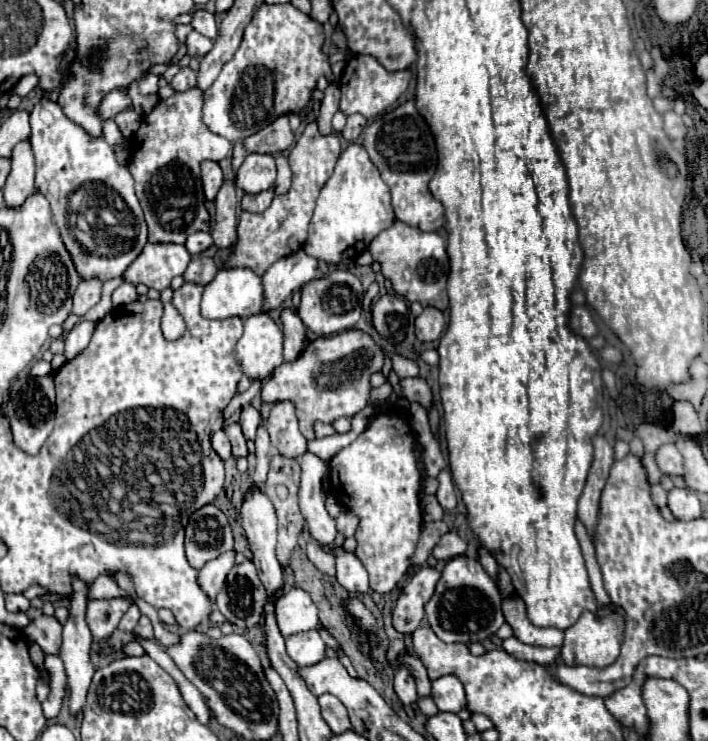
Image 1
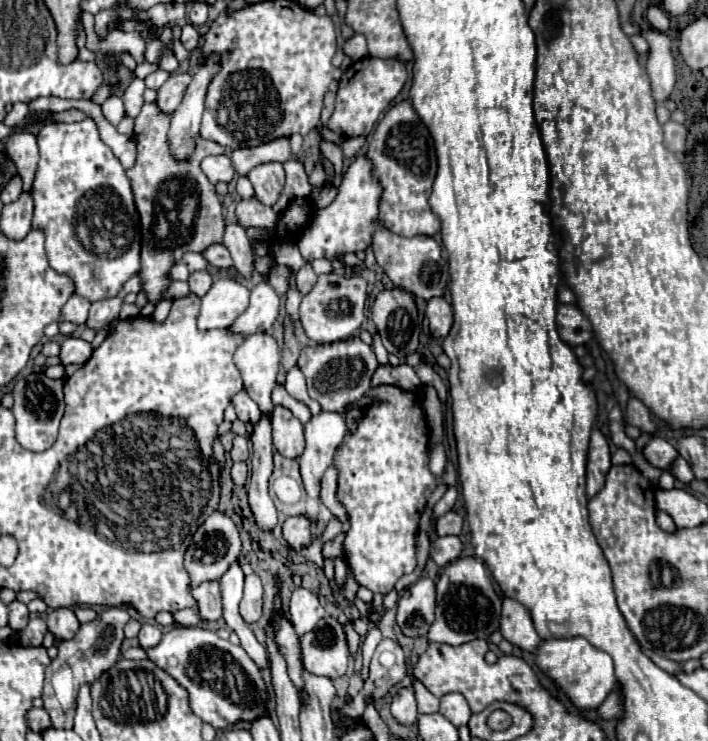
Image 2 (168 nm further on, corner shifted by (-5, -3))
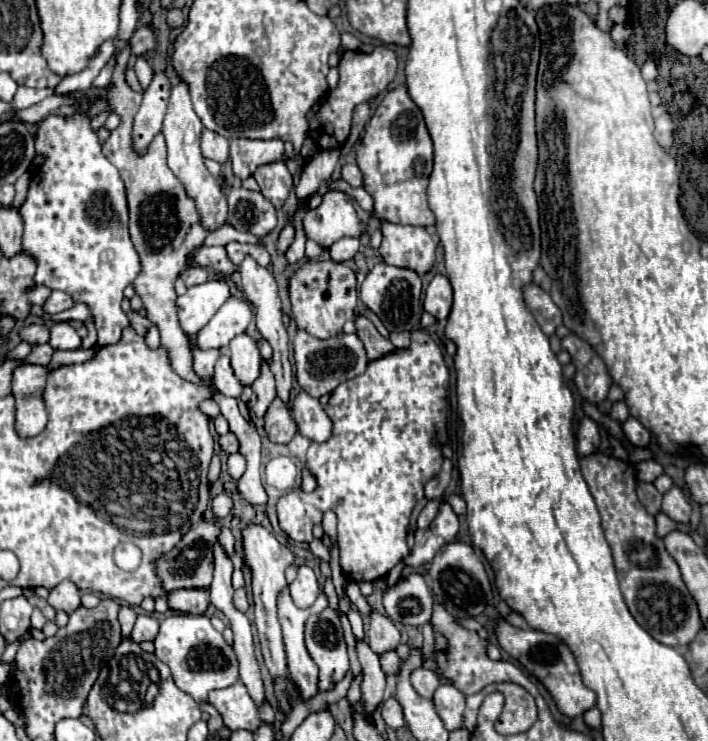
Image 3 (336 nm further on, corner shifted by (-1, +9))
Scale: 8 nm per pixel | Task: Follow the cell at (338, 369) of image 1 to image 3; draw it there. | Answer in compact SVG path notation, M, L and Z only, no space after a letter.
M298 330L292 344L294 344L298 384L302 386L302 390L306 390L314 398L330 394L342 380L350 380L350 378L360 376L368 366L364 346L362 346L362 342L358 340L356 334L340 332L338 336L334 336L330 340L320 340L320 338L310 336L308 332Z

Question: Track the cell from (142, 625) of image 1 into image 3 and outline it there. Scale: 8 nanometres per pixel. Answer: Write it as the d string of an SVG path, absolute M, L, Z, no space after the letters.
M140 614L130 638L134 642L144 642L144 640L154 640L156 634L158 634L158 620L148 616L148 614Z

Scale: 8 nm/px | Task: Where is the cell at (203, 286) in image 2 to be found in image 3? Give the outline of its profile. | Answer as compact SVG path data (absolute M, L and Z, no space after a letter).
M188 266L188 268L184 268L182 272L180 272L180 278L184 280L184 284L186 284L186 288L190 288L190 286L194 286L194 284L202 284L202 282L206 282L206 270L204 268L200 268L200 266Z

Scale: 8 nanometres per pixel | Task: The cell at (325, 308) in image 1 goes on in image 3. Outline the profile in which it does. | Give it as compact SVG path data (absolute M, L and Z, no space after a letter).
M304 260L304 264L300 264L292 272L288 280L288 292L290 292L292 316L296 320L296 326L306 330L310 336L322 340L332 338L338 332L342 332L346 320L352 320L356 316L356 308L358 308L356 274L352 268L348 268L342 262Z

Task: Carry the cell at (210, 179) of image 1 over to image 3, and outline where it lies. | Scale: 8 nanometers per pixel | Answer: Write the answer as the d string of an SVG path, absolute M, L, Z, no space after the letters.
M204 128L202 130L202 154L220 164L226 162L228 160L228 140L224 136Z

